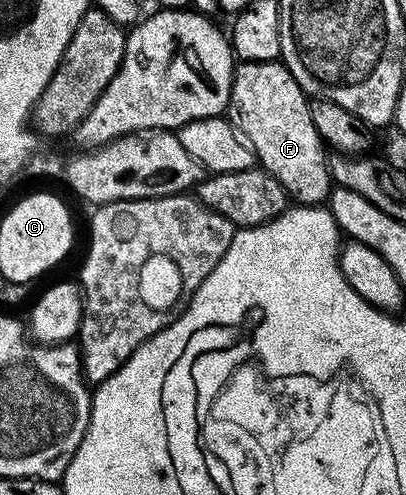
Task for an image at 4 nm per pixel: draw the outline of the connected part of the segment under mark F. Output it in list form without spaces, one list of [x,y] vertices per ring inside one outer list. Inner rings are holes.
[[[273,60],[236,63],[229,112],[239,135],[251,145],[258,167],[273,174],[292,201],[319,206],[330,197],[333,181],[328,157],[323,157],[325,143],[313,126],[308,101],[286,64]]]

